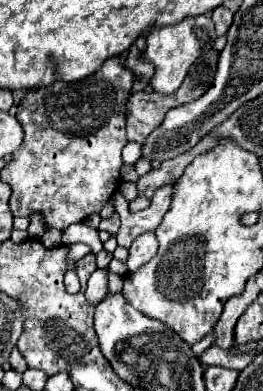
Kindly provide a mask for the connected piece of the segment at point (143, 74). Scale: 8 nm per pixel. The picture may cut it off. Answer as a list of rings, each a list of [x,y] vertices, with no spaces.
[[[132,46],[130,52],[128,52],[126,68],[132,70],[132,74],[134,74],[134,86],[132,86],[132,92],[140,92],[140,90],[144,90],[146,84],[150,82],[152,74],[154,74],[154,68],[142,60],[142,54],[138,52],[136,46]]]

